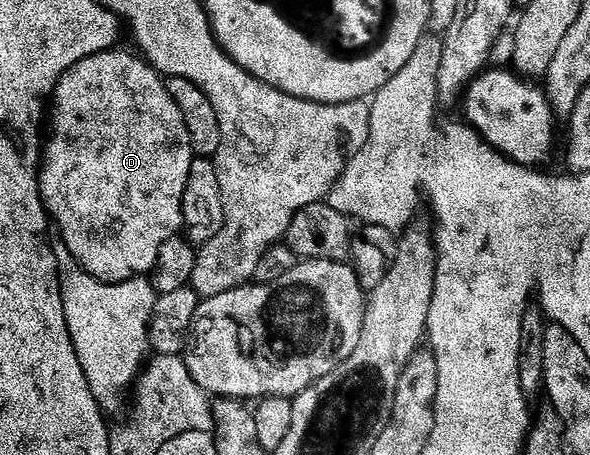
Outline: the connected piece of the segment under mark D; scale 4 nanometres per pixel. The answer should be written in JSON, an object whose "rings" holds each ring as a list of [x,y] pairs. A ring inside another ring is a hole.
{"rings":[[[123,48],[106,50],[104,54],[94,54],[77,63],[67,71],[55,85],[55,92],[49,102],[49,126],[51,122],[51,139],[46,139],[41,150],[41,165],[39,168],[39,191],[43,197],[43,207],[47,209],[50,221],[59,225],[62,245],[66,246],[68,255],[77,260],[77,264],[89,276],[109,284],[135,282],[139,277],[150,275],[157,264],[157,256],[161,252],[161,244],[165,240],[176,237],[184,229],[183,197],[189,184],[191,164],[197,155],[191,144],[191,133],[185,128],[185,120],[181,108],[169,96],[164,75],[160,74],[150,62],[134,53],[126,54]]]}

